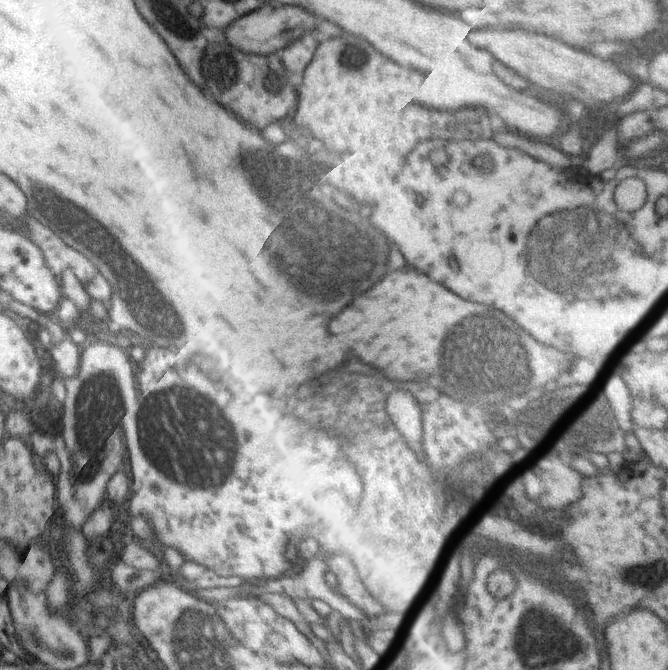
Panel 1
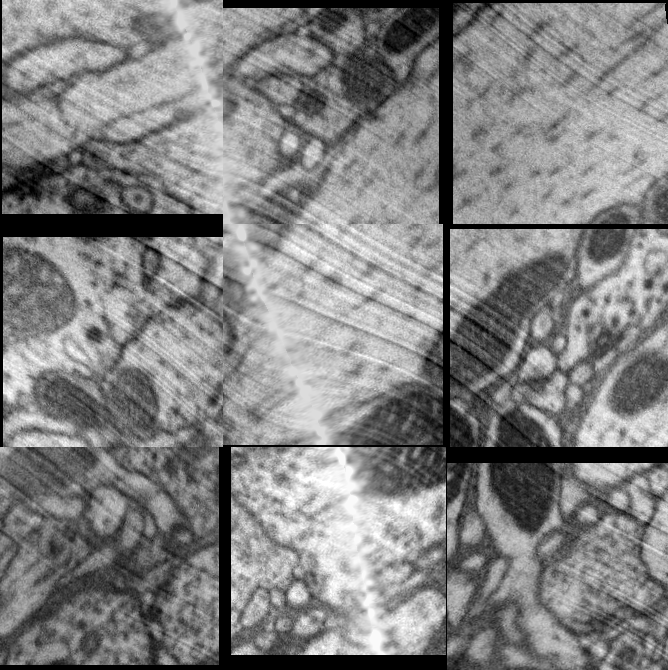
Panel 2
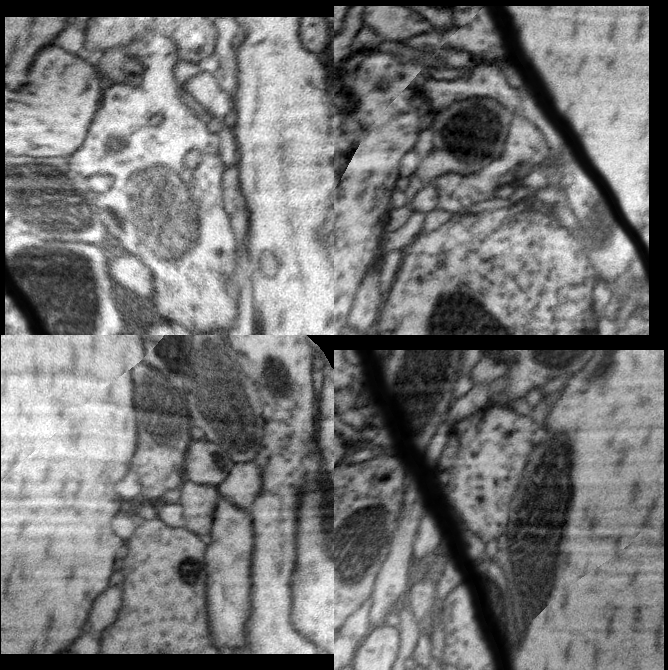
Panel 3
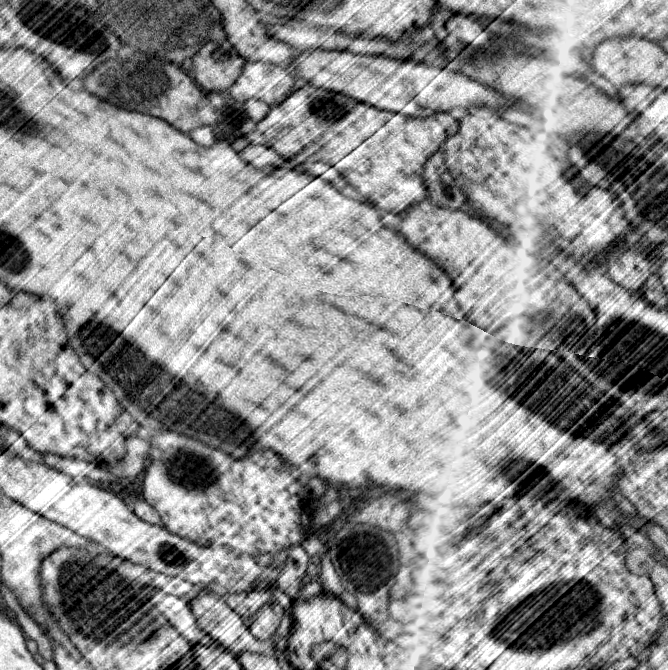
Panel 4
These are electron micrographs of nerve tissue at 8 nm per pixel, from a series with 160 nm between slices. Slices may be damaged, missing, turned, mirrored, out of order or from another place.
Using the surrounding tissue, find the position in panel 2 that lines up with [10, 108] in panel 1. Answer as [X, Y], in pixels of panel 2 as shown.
[590, 158]

